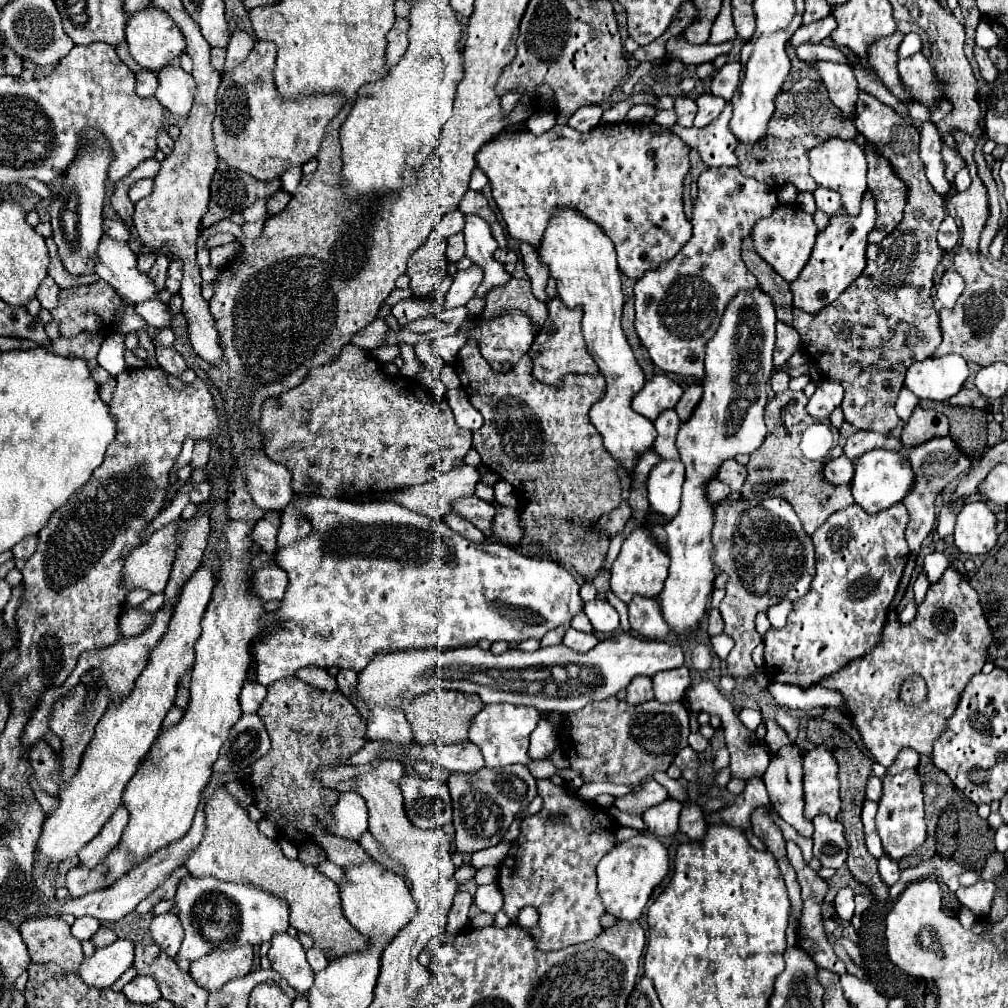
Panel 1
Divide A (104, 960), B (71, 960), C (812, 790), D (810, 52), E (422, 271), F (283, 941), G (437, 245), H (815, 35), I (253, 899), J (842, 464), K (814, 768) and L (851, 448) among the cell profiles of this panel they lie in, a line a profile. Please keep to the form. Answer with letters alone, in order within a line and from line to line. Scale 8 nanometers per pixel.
A
B
C K
D
E G
F
H
I
J
L

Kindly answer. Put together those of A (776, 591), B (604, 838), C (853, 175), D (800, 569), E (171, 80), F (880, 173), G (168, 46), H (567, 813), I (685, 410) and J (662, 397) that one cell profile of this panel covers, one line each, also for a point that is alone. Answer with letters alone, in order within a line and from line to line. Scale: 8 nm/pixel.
A D
B H
C
E
F
G
I
J

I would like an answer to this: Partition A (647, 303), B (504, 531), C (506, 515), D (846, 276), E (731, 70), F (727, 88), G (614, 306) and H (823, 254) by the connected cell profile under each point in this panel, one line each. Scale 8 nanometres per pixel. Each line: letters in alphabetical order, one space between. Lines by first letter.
A
B C
D H
E F
G

